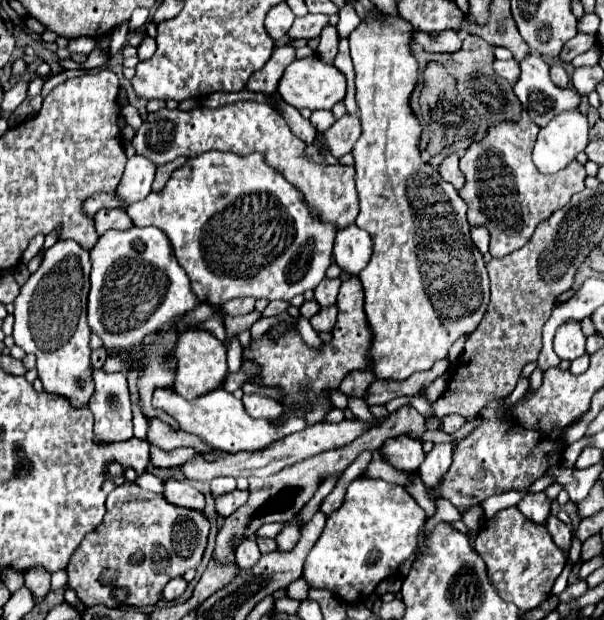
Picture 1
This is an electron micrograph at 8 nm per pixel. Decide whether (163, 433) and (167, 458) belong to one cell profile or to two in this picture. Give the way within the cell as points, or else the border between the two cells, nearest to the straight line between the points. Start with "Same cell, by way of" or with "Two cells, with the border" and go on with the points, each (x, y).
Two cells, with the border (156, 450), (159, 449), (164, 451), (173, 451), (178, 447), (191, 447), (197, 450), (197, 452), (200, 452), (201, 454)

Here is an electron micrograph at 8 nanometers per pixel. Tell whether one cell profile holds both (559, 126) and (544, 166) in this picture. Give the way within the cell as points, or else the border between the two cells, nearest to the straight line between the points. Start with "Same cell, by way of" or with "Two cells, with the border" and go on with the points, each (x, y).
Same cell, by way of (552, 146)

